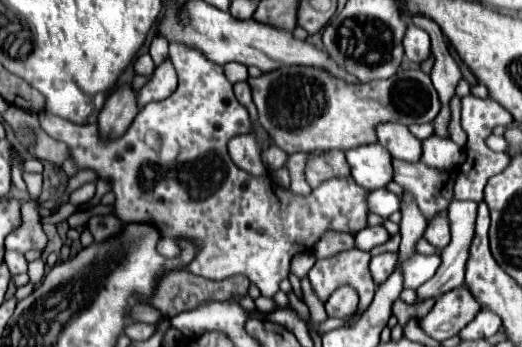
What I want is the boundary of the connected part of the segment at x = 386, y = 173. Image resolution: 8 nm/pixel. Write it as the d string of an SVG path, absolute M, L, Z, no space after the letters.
M366 144L346 152L352 178L368 190L384 188L392 180L392 156L380 144Z

